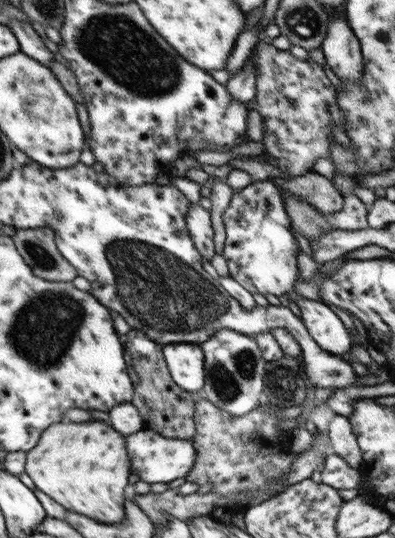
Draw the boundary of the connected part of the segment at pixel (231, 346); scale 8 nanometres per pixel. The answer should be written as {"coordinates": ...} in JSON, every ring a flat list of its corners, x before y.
{"coordinates":[[220,329,200,346,205,356,206,380,201,389,203,397,231,415,249,414,257,408,263,400,264,373,267,365,257,342,250,336,232,329]]}

